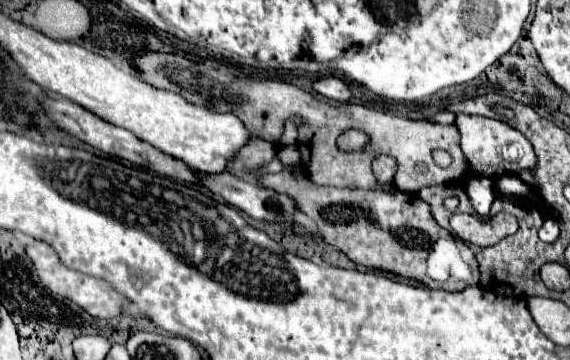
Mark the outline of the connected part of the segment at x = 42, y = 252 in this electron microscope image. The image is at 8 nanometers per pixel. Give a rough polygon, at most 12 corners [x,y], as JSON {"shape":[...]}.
{"shape":[[48,244],[26,246],[42,284],[96,318],[126,300],[106,282],[66,268]]}

